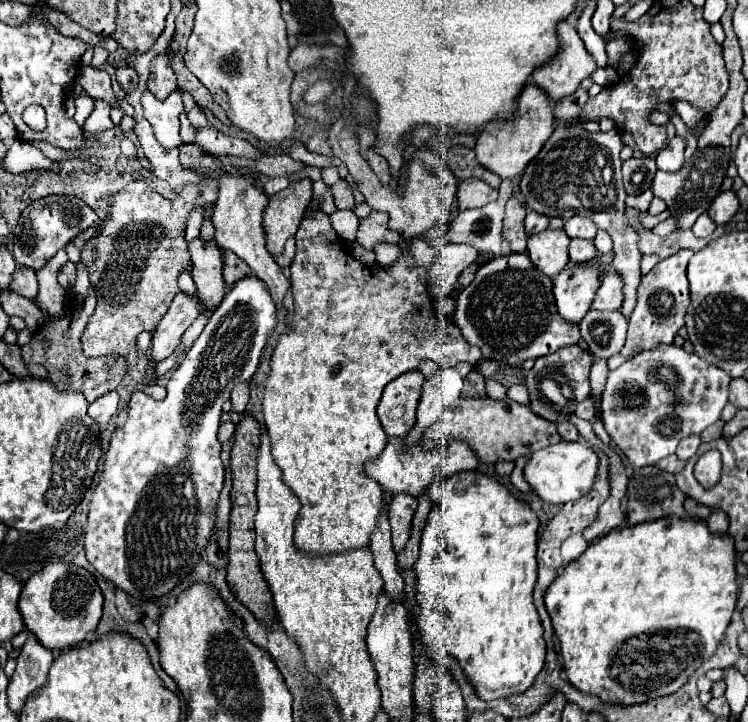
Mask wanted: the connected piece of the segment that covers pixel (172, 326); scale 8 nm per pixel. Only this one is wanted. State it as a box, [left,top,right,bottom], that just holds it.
[151,293,199,363]

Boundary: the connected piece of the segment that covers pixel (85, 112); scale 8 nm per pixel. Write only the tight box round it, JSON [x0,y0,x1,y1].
[75,95,93,125]

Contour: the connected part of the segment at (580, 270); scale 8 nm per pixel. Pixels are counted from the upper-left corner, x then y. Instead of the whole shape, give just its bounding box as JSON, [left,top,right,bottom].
[553,265,601,325]

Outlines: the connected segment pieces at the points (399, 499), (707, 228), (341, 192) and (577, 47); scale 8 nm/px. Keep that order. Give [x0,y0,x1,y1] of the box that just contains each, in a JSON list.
[[389,493,417,553],[693,213,715,237],[331,179,353,209],[531,23,597,103]]

